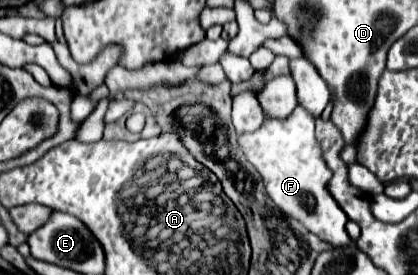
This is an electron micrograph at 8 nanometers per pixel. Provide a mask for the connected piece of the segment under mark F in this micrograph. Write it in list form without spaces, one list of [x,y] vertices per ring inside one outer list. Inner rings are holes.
[[[297,105],[287,119],[265,117],[257,131],[243,133],[237,141],[245,159],[259,171],[267,195],[287,217],[303,223],[303,227],[333,247],[353,243],[345,231],[347,215],[329,193],[327,183],[333,171],[329,171],[323,159],[321,145],[315,137],[315,117],[307,109]]]

